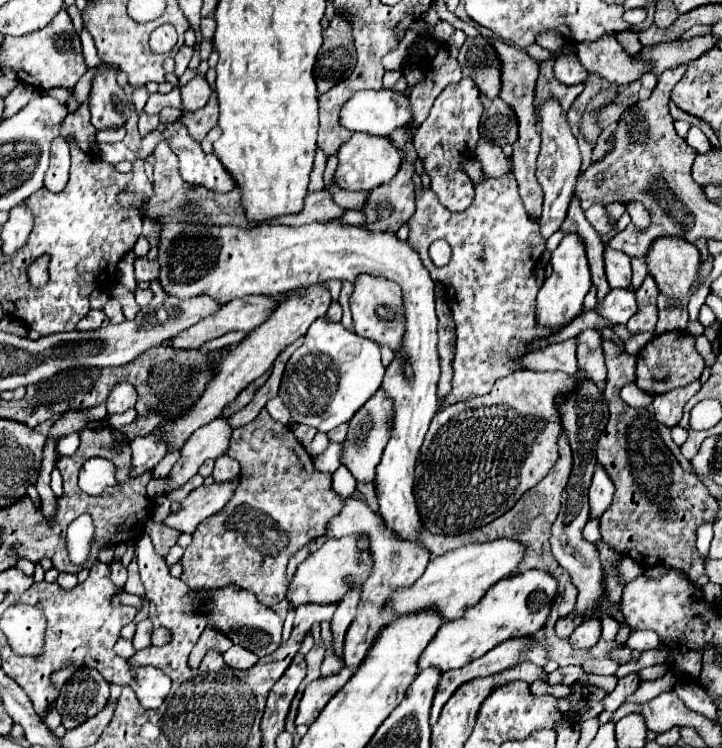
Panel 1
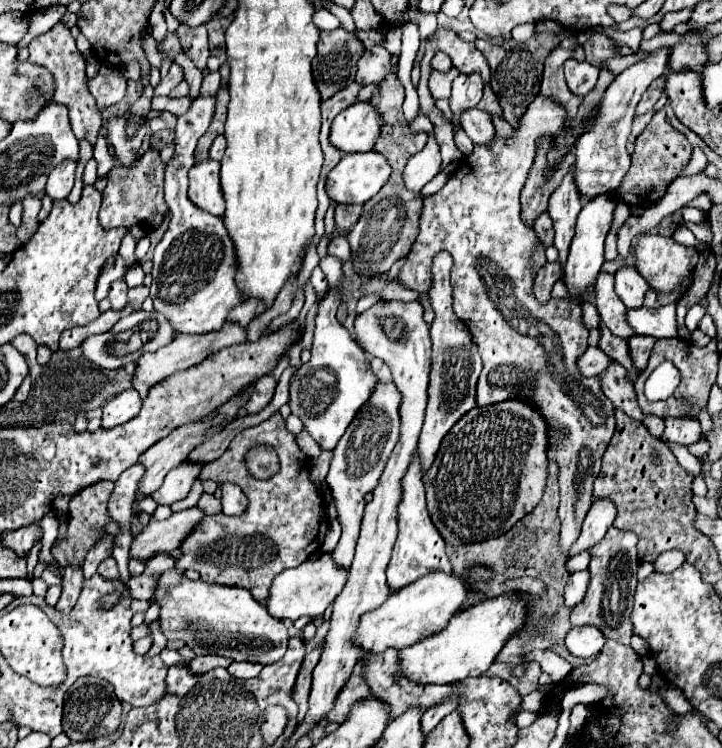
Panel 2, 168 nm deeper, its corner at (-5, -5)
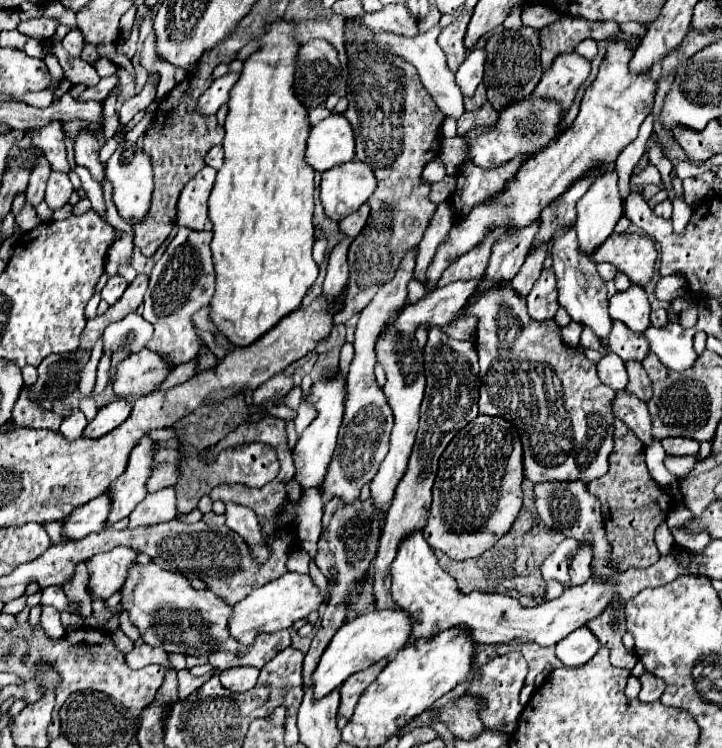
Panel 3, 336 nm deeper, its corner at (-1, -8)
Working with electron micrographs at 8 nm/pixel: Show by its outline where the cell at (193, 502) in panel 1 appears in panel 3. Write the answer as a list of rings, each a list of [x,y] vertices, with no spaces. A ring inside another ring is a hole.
[[[117,546],[111,552],[95,554],[95,558],[89,558],[87,570],[91,576],[89,588],[93,594],[109,598],[113,592],[123,588],[129,568],[137,564],[137,556],[137,550],[131,550],[129,546]]]

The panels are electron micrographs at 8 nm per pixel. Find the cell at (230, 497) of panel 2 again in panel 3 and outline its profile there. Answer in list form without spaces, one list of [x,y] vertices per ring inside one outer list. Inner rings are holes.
[[[227,502],[225,504],[225,518],[227,518],[227,526],[233,532],[247,538],[247,544],[251,546],[251,552],[259,558],[259,562],[263,562],[263,558],[267,558],[267,546],[263,542],[261,526],[259,526],[259,520],[257,520],[255,512],[247,506]]]

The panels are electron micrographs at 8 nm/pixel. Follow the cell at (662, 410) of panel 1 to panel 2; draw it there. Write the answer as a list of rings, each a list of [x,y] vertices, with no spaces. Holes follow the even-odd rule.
[[[693,417],[683,419],[667,419],[665,421],[665,439],[679,445],[691,445],[701,439],[701,427],[699,421]]]

